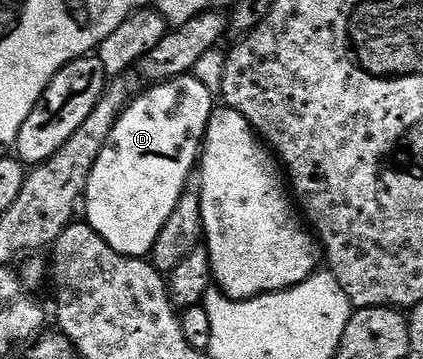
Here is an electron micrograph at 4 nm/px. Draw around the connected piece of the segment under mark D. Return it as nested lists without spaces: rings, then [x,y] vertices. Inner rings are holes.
[[[191,74],[168,80],[165,84],[152,84],[149,89],[149,92],[142,93],[143,91],[141,91],[117,118],[116,125],[113,126],[112,133],[109,134],[104,149],[101,150],[98,158],[93,162],[86,189],[86,199],[82,204],[82,212],[84,208],[85,214],[88,215],[85,216],[86,222],[111,248],[118,250],[118,254],[123,256],[139,256],[141,258],[147,257],[151,253],[162,226],[166,226],[166,218],[170,218],[170,214],[174,211],[174,206],[178,206],[178,198],[184,193],[184,187],[188,185],[189,179],[197,167],[204,143],[204,135],[206,134],[206,126],[210,122],[214,107],[214,101],[212,101],[214,100],[214,93],[206,90],[206,86],[202,86],[202,82],[198,82],[198,78]]]

